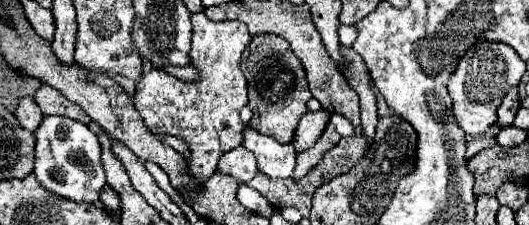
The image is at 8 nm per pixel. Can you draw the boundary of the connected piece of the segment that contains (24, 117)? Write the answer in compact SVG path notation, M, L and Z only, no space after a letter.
M28 96L28 98L20 100L20 104L16 108L16 118L18 118L18 122L20 122L22 128L26 128L30 132L36 132L36 128L40 126L40 122L42 122L44 116L42 116L40 108L36 106L36 102Z

